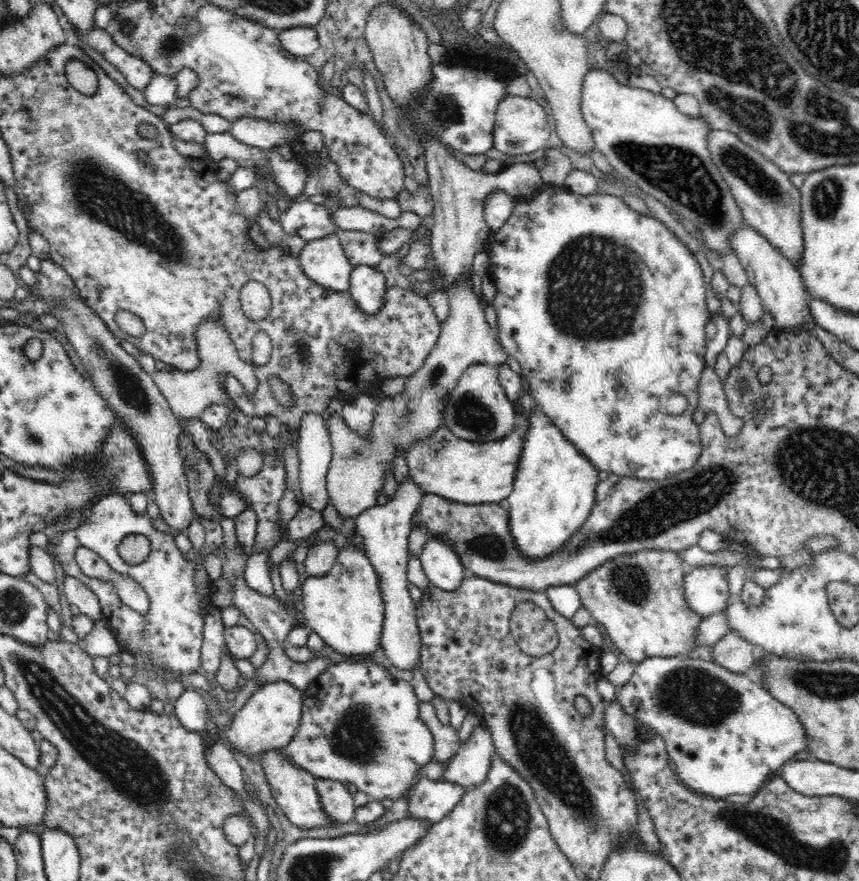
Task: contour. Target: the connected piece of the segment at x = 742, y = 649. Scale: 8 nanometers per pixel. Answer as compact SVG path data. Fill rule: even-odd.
M736 632L726 633L713 646L712 662L730 672L749 674L757 649Z

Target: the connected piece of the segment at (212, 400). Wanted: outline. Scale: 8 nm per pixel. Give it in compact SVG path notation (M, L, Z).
M217 320L206 321L198 326L196 333L197 336L197 351L199 352L200 364L191 371L184 372L181 370L174 370L170 374L166 373L150 373L151 378L154 380L158 389L162 391L164 398L168 401L169 407L172 409L172 412L177 416L177 418L183 418L181 422L184 422L186 418L200 418L202 410L210 404L220 404L230 406L229 408L234 408L235 404L232 402L232 399L228 397L228 393L221 386L221 377L222 374L231 374L234 376L242 385L246 393L252 394L256 392L259 383L254 374L253 365L251 363L244 362L239 356L236 347L234 347L233 339L228 336L226 333L226 324L218 323Z

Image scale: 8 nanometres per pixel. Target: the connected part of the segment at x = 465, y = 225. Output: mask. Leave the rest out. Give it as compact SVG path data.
M437 140L424 142L423 146L427 156L425 160L426 176L429 178L429 193L434 201L433 222L430 224L433 261L439 276L444 278L444 282L454 282L456 278L462 278L462 272L472 268L475 254L487 251L492 232L483 219L483 204L487 196L496 191L502 191L518 201L532 196L534 190L538 186L542 186L544 181L538 166L534 163L511 164L491 176L483 174L482 171L470 170Z

